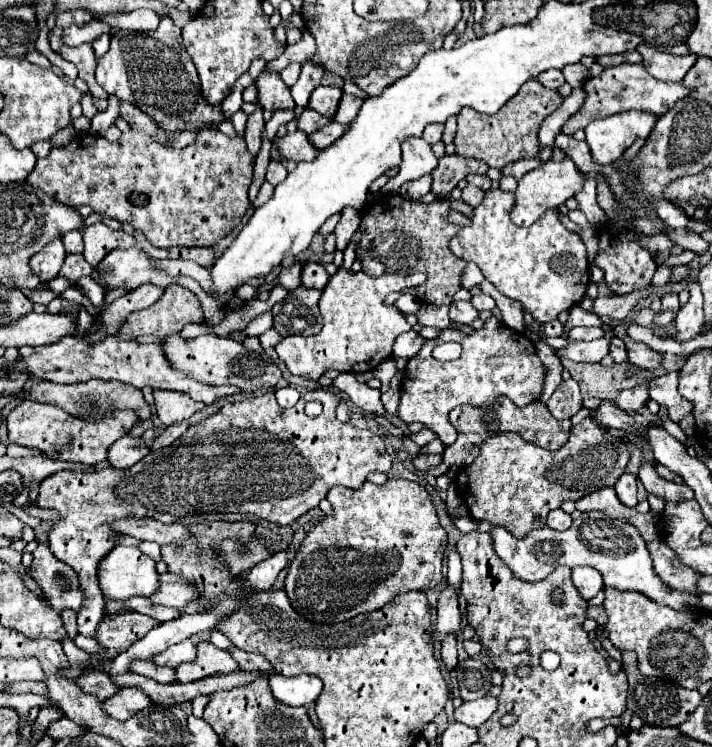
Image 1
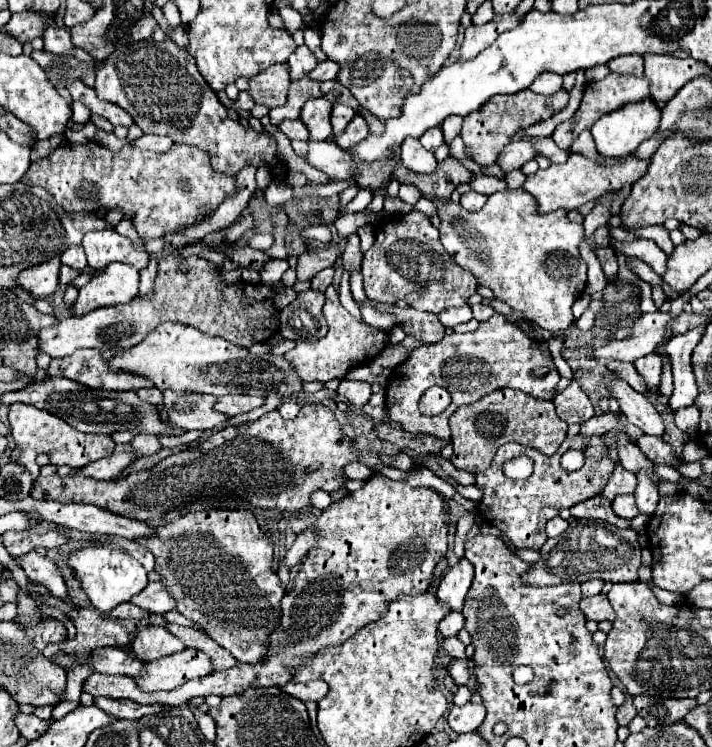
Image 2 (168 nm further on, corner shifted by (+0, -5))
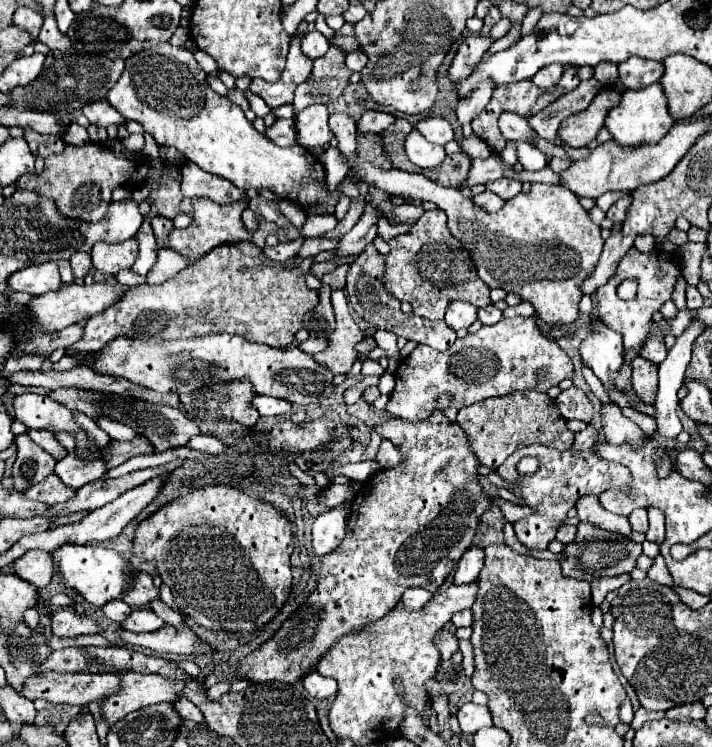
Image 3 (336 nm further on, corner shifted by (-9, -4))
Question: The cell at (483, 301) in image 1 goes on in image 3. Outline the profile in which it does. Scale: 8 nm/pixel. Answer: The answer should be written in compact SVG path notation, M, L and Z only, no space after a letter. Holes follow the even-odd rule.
M494 304L478 310L478 320L480 320L482 324L496 324L500 318L502 318L502 312L500 312Z

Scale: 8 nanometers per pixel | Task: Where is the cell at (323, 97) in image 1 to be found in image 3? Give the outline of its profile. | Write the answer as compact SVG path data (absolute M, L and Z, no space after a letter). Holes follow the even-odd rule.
M324 104L308 106L296 114L296 142L304 148L328 146L334 138L328 128L328 110Z

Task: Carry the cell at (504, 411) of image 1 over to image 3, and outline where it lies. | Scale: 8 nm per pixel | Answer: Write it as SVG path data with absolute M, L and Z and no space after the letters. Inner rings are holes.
M518 392L506 398L488 398L486 402L464 406L458 412L462 430L470 438L470 448L484 466L498 468L514 450L530 444L544 444L556 450L568 450L574 442L574 434L566 428L566 420L558 414L554 400L544 392Z

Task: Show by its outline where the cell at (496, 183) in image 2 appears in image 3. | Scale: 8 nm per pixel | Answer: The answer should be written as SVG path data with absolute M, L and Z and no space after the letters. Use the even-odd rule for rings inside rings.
M500 178L500 180L494 180L494 182L488 182L486 184L486 190L498 194L500 198L504 200L510 200L514 198L516 194L520 194L522 190L522 184L518 180L510 180L510 178Z

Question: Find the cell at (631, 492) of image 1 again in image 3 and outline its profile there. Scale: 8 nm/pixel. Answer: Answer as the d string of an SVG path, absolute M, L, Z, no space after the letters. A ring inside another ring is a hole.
M644 508L634 510L634 514L628 520L630 520L630 526L634 532L646 532L648 530L648 514Z

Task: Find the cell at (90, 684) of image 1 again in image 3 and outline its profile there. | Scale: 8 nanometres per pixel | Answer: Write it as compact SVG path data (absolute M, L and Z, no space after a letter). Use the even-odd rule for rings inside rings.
M178 700L174 702L174 708L180 712L180 716L184 720L192 720L192 722L204 722L204 716L202 712L192 704L192 702L186 702L186 700Z

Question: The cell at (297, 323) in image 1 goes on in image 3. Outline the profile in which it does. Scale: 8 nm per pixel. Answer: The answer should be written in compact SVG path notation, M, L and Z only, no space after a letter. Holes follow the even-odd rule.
M322 286L318 290L320 304L304 318L304 328L310 332L312 338L328 338L334 330L334 310L330 304L330 292L330 286Z

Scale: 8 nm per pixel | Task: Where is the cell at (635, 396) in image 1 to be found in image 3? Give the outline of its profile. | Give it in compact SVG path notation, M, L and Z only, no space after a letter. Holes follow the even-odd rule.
M588 424L586 430L574 434L574 444L572 444L572 450L592 450L594 444L596 444L596 428L592 424Z

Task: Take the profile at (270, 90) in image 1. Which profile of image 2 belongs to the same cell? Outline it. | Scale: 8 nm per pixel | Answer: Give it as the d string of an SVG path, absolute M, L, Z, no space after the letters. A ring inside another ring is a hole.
M273 65L259 75L249 79L249 93L257 105L265 107L281 107L287 101L289 91L289 65Z

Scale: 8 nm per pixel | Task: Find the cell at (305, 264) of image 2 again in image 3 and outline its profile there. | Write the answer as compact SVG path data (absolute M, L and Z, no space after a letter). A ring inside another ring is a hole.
M366 204L362 216L358 218L358 222L354 224L354 228L340 240L340 246L336 248L336 256L352 256L352 254L360 254L368 244L372 244L372 240L376 238L376 224L378 224L380 212L376 208L372 208L370 204Z

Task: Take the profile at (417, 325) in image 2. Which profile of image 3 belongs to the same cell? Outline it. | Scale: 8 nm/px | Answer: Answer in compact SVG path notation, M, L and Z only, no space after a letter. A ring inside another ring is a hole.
M374 244L366 246L366 250L350 266L348 284L346 284L346 294L348 294L348 300L350 300L352 308L356 310L356 314L360 318L364 318L366 322L374 324L374 328L378 328L378 330L388 330L396 336L402 336L406 340L414 340L418 344L420 342L428 344L430 348L436 348L436 350L448 350L456 340L456 332L450 330L450 326L446 326L446 322L442 322L442 320L432 322L426 318L418 318L416 314L402 314L400 300L396 300L390 292L386 292L386 288L382 284L384 272L386 272L384 256L374 248Z

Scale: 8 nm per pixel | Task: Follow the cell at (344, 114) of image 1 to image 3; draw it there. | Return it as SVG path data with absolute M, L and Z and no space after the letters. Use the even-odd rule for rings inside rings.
M336 112L336 114L330 114L328 126L330 126L332 134L334 134L336 140L338 140L340 152L342 152L346 158L354 161L357 148L357 123L354 122L346 112Z

